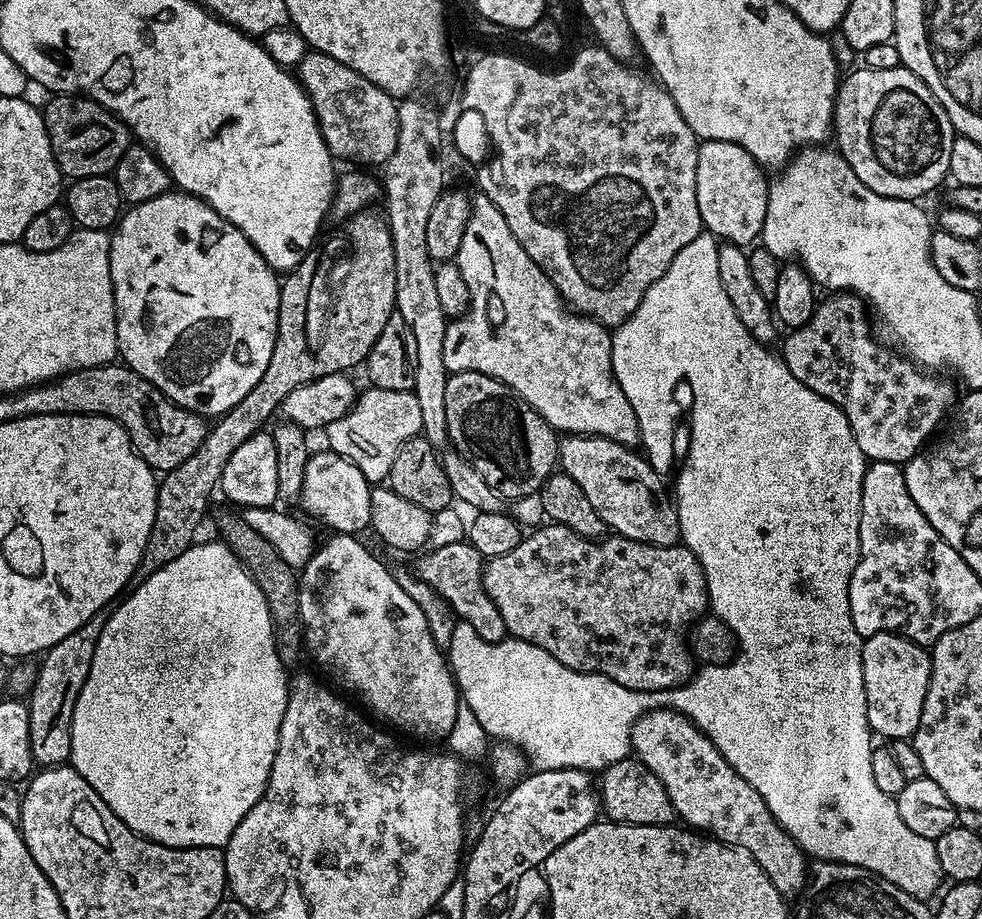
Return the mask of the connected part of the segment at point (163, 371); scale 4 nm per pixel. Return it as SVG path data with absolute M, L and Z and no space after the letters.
M169 190L158 198L150 198L150 202L133 204L121 215L114 231L111 233L112 249L110 250L110 278L116 303L116 347L118 356L127 367L133 368L139 376L146 378L167 400L172 400L179 408L197 412L205 418L225 416L254 386L258 386L258 378L266 374L266 366L270 366L270 354L274 354L274 342L278 330L278 306L280 305L281 277L258 254L258 250L226 218L222 218L206 202L188 192Z

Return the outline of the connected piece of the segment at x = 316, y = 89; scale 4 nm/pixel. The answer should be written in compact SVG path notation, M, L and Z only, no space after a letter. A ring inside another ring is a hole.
M309 50L298 65L298 79L314 106L322 138L337 161L349 160L352 166L384 166L398 139L397 101L386 90L362 78L358 70L342 66L330 54Z

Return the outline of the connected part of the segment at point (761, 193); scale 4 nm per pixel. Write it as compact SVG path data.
M725 140L699 141L698 174L694 190L698 194L698 214L704 228L717 241L752 246L759 241L760 231L766 222L768 186L765 169L742 146Z

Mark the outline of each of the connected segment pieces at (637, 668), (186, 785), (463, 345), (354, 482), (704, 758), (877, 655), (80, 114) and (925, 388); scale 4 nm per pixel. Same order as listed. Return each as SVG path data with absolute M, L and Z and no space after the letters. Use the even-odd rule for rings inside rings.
M548 522L545 525L545 528L540 528L537 532L530 533L529 536L527 533L518 542L518 546L514 546L514 550L510 550L510 554L491 557L484 565L484 589L486 594L490 594L494 604L498 606L498 612L502 614L502 620L506 622L508 636L522 642L530 642L534 646L542 646L542 650L546 650L546 654L558 658L558 662L562 662L562 666L570 666L570 670L593 672L599 676L610 678L614 682L618 682L618 686L626 686L630 690L661 692L667 688L676 688L680 684L685 684L694 675L690 629L710 608L706 578L696 555L689 548L680 544L650 546L646 542L634 542L630 538L615 534L605 535L603 539L599 540L574 534L574 530L561 524Z
M216 538L205 544L193 543L174 561L166 562L160 570L146 578L136 590L127 593L117 609L109 615L94 649L90 672L73 708L71 767L76 768L78 774L90 782L90 786L94 786L98 798L110 806L118 819L126 822L130 830L145 840L171 848L223 849L230 834L238 830L238 822L250 814L266 790L270 766L274 766L274 754L278 750L278 734L286 714L289 687L290 676L276 653L270 610L262 590L227 544Z
M476 194L476 196L471 197L470 203L472 213L468 215L466 230L462 234L462 246L454 261L462 270L462 278L466 278L466 286L470 290L470 302L468 303L468 311L463 316L449 319L445 326L445 341L442 349L445 370L449 374L453 372L477 372L502 382L510 391L521 396L548 425L556 429L557 433L573 436L601 436L619 444L639 445L640 431L638 430L638 418L634 414L634 406L630 406L626 394L622 394L622 386L618 386L618 378L614 378L612 332L605 328L603 324L598 323L597 320L591 320L589 316L583 315L565 304L560 292L554 286L554 282L550 282L550 278L538 267L534 258L530 258L530 254L526 254L526 250L522 250L522 242L518 242L518 238L514 238L510 226L506 226L506 218L502 218L502 210L498 210L498 206L494 206L494 202L490 202L490 198Z
M323 450L313 451L306 462L306 470L302 478L299 507L305 508L313 521L321 520L333 533L360 534L363 528L370 525L370 494L373 485L368 479L346 458L337 452Z
M653 708L640 716L632 728L632 752L666 786L677 817L684 819L689 829L699 830L733 848L745 848L781 896L799 897L810 867L805 852L770 814L762 794L722 758L718 746L696 729L693 720L671 708Z
M879 632L864 640L862 650L862 682L866 686L866 718L868 726L877 737L885 736L888 742L911 740L922 722L922 702L926 702L926 690L932 677L932 657L925 645L907 640L897 632Z
M56 94L48 105L43 105L44 125L50 138L54 158L65 177L81 180L87 176L106 176L115 168L118 158L128 149L130 133L127 126L113 112L107 112L101 104L86 96L75 94Z
M842 291L829 296L832 296L829 300L821 299L817 303L806 326L791 329L787 333L782 349L786 366L790 374L798 378L798 382L822 394L822 398L834 402L840 407L842 414L846 414L850 430L854 430L858 450L862 450L865 461L877 460L903 466L920 453L920 449L933 439L934 433L945 423L946 417L957 403L958 391L950 381L940 377L943 375L933 374L913 364L907 356L889 350L879 339L876 341L872 337L872 328L868 325L869 309L859 296Z

